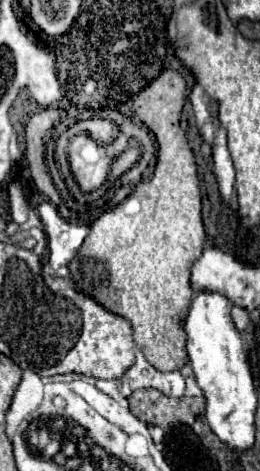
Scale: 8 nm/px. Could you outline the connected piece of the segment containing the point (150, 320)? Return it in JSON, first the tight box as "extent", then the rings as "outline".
{"extent":[68,69,206,371],"outline":[[[164,69],[148,87],[144,87],[136,99],[134,99],[134,115],[148,127],[154,131],[156,135],[156,141],[160,145],[158,149],[158,163],[156,163],[156,171],[154,171],[154,177],[148,181],[148,183],[140,183],[136,187],[136,191],[132,195],[128,195],[118,207],[102,213],[94,223],[92,223],[92,229],[88,233],[88,239],[84,239],[76,259],[72,259],[72,263],[68,265],[70,269],[70,279],[74,281],[76,285],[76,291],[78,293],[84,293],[84,295],[90,295],[98,305],[102,305],[106,311],[118,315],[118,317],[124,317],[130,321],[132,329],[134,329],[134,341],[136,345],[142,349],[144,357],[148,359],[148,363],[152,363],[156,369],[160,371],[176,371],[180,369],[182,365],[188,363],[188,355],[186,355],[186,333],[184,333],[184,319],[188,315],[188,309],[190,309],[190,301],[192,301],[192,289],[190,289],[190,267],[194,265],[194,261],[202,255],[202,249],[204,249],[204,239],[206,239],[206,233],[204,233],[204,223],[202,223],[202,193],[200,193],[200,177],[198,177],[198,171],[196,171],[196,161],[194,161],[194,153],[192,153],[192,147],[190,147],[190,141],[186,139],[186,133],[180,129],[178,125],[178,119],[180,119],[180,113],[182,113],[182,107],[184,107],[184,93],[186,93],[186,81],[182,79],[182,75],[178,71],[172,71],[172,69]]]}

